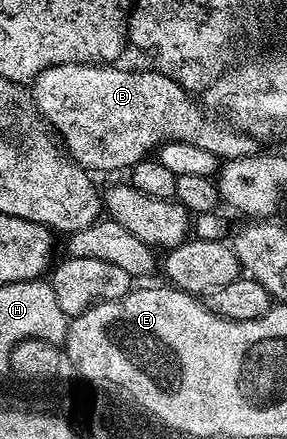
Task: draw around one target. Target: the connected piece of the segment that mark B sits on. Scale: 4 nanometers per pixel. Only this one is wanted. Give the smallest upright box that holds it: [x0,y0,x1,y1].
[37,62,259,172]

